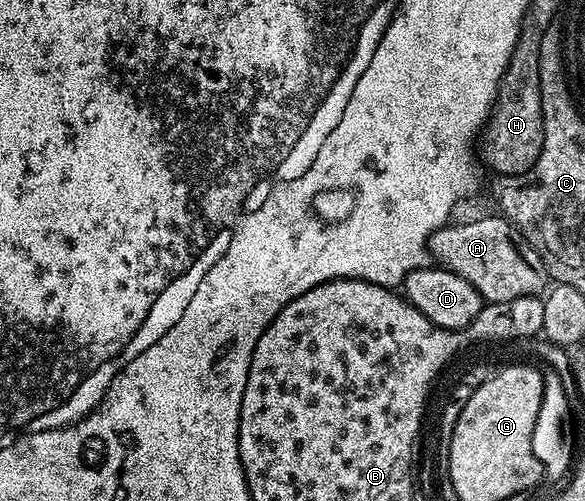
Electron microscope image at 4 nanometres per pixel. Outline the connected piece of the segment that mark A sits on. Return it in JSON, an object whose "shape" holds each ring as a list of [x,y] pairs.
{"shape":[[[479,218],[476,222],[455,225],[442,226],[431,236],[430,253],[442,269],[457,272],[457,276],[465,276],[465,280],[469,280],[469,284],[477,288],[484,303],[538,295],[548,285],[549,278],[543,269],[541,256],[529,244],[526,236],[506,218]]]}

